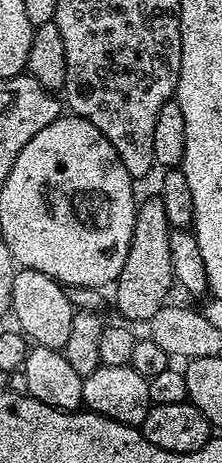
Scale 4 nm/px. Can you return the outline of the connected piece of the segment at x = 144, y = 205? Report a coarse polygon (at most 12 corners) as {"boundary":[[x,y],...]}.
{"boundary":[[160,197],[140,199],[113,308],[150,322],[176,283]]}

